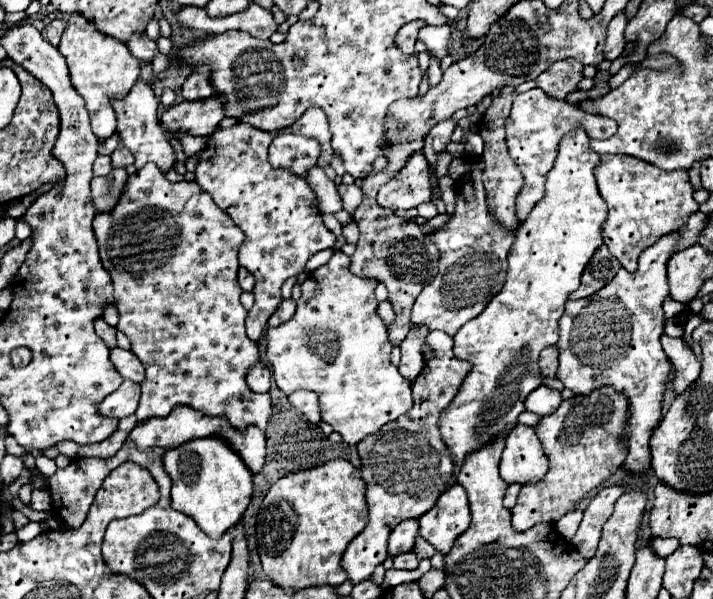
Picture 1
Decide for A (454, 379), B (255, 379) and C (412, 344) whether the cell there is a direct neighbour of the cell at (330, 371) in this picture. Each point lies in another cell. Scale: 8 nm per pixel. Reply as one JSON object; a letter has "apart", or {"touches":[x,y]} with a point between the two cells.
{"A":{"touches":[394,419]},"B":{"touches":[271,372]},"C":{"touches":[403,376]}}

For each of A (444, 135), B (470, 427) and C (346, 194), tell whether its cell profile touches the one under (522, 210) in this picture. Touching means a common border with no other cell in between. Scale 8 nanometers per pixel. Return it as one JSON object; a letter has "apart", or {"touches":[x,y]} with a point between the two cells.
{"A":"apart","B":{"touches":[553,164]},"C":"apart"}

